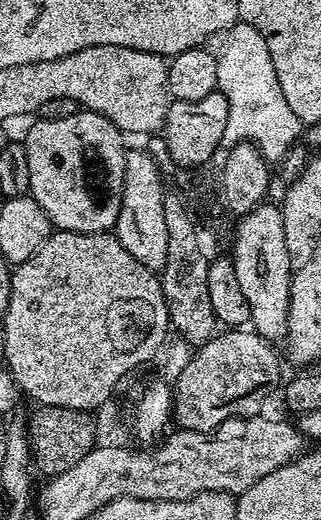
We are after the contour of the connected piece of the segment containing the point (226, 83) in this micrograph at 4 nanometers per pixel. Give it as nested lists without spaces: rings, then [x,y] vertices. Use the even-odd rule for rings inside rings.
[[[238,21],[229,30],[228,37],[227,45],[218,54],[216,69],[218,92],[228,99],[228,121],[221,142],[226,148],[252,142],[268,162],[282,162],[303,130],[303,122],[284,98],[262,33],[250,24]]]

